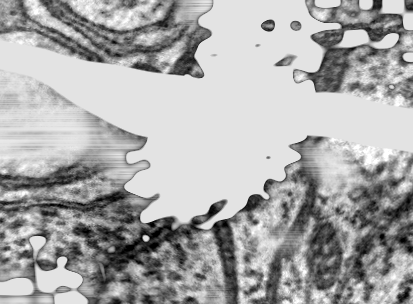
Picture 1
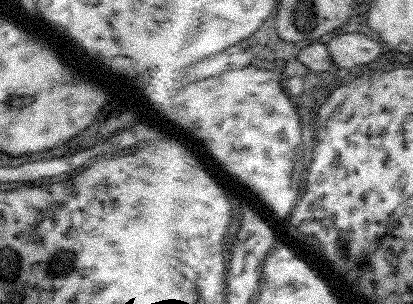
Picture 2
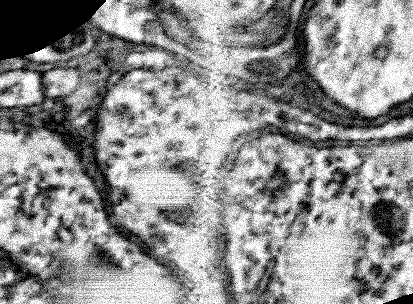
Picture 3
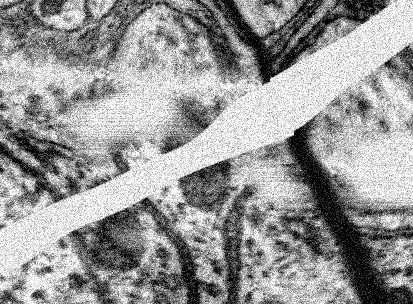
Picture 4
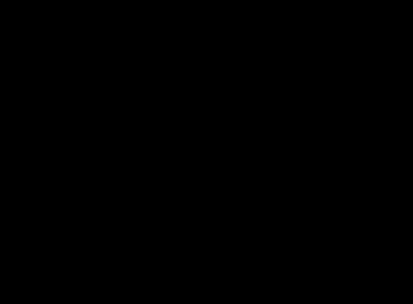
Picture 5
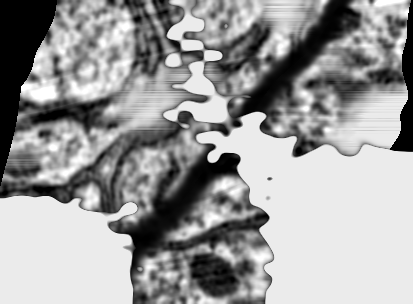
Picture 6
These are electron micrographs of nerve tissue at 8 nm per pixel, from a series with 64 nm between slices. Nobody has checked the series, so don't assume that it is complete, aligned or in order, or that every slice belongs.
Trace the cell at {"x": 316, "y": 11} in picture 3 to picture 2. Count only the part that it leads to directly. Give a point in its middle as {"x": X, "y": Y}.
{"x": 42, "y": 72}

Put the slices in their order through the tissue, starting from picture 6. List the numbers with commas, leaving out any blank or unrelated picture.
6, 1, 4, 3, 2

